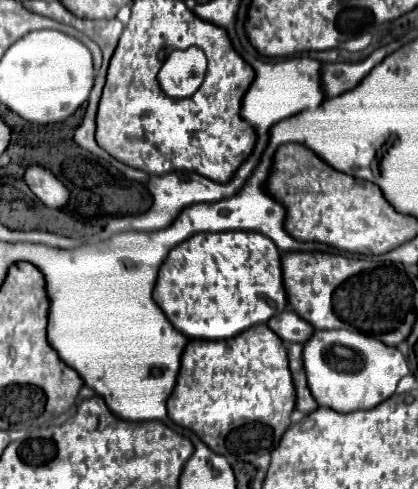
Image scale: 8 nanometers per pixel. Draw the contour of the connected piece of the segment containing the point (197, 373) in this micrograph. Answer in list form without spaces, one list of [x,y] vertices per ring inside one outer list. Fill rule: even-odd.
[[[266,324],[252,326],[236,338],[226,338],[220,342],[208,340],[190,340],[182,354],[182,368],[178,384],[168,398],[168,416],[196,432],[202,442],[210,444],[212,450],[224,454],[230,462],[246,460],[258,470],[266,470],[270,464],[272,450],[280,444],[282,434],[290,426],[290,414],[296,408],[296,386],[288,366],[288,352],[278,334],[274,334]]]

